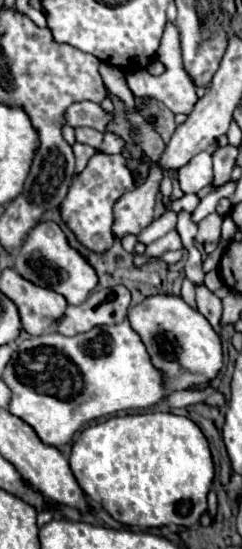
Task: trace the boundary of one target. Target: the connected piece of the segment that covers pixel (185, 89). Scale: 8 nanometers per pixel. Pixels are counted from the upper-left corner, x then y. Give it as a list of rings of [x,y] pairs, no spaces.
[[[166,23],[166,29],[164,29],[164,35],[162,35],[162,41],[160,41],[160,47],[156,51],[156,59],[162,61],[164,65],[164,73],[162,75],[150,75],[146,69],[138,69],[138,71],[132,71],[128,73],[126,81],[128,81],[128,87],[134,95],[138,97],[152,97],[152,99],[158,99],[162,101],[172,113],[184,113],[184,115],[190,115],[196,101],[198,101],[198,95],[196,95],[196,87],[192,83],[192,79],[188,77],[188,73],[184,71],[182,67],[182,55],[180,55],[180,37],[178,37],[178,29],[174,27],[174,23]]]

